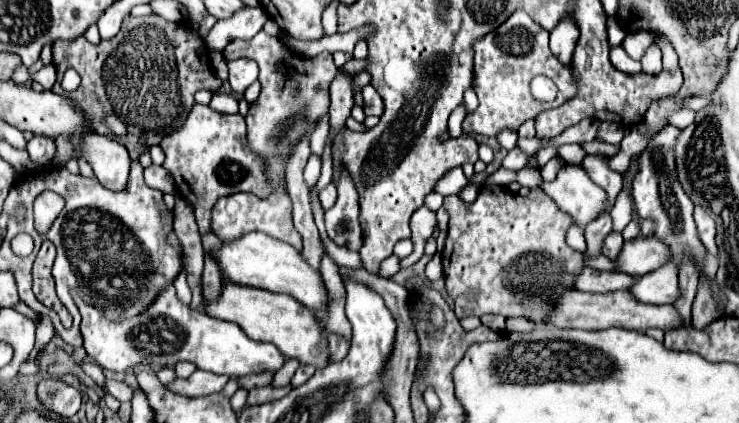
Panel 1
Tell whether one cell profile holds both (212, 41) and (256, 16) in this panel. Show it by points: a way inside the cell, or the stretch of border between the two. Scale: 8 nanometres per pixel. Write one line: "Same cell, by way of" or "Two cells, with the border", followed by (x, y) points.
Same cell, by way of (222, 32), (245, 29)

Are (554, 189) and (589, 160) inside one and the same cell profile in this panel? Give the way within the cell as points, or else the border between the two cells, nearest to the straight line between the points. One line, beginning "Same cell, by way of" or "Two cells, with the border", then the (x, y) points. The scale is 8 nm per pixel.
Two cells, with the border (581, 164), (584, 171), (587, 171), (588, 177), (596, 185), (603, 187), (604, 191), (607, 191), (610, 210)

